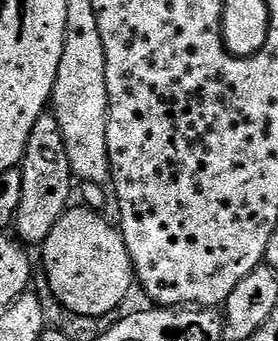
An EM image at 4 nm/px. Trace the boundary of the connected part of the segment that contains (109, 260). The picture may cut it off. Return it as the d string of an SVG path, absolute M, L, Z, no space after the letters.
M76 205L62 215L50 236L46 236L42 270L66 309L80 316L102 317L116 312L130 291L134 283L132 257L124 243L124 235L104 219L101 211Z

